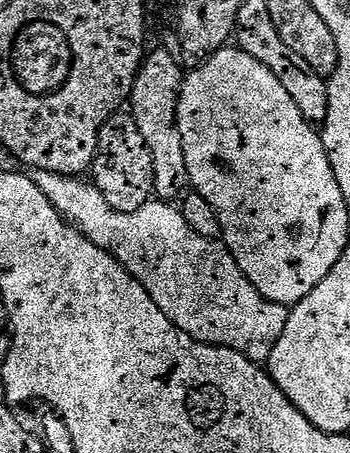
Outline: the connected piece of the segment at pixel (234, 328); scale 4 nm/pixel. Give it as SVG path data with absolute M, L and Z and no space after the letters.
M38 168L32 169L31 175L35 186L43 190L55 210L59 210L59 214L74 228L79 229L91 242L95 242L95 246L99 246L104 252L110 252L140 282L143 290L151 294L155 306L159 306L159 310L163 310L163 314L167 314L167 318L171 318L171 322L175 322L179 330L204 344L235 350L249 360L268 361L271 350L275 350L275 342L279 342L279 334L283 334L283 326L287 326L289 308L263 298L263 294L255 290L243 270L239 270L235 258L224 243L220 239L197 234L187 224L180 207L152 198L131 213L114 212L97 185L88 179L85 181L85 178L76 176L51 174Z

